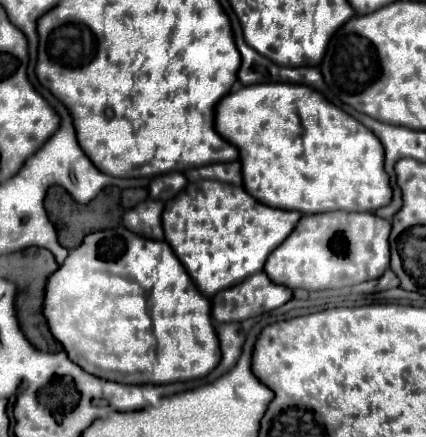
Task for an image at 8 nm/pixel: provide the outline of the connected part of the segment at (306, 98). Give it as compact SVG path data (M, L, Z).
M254 84L230 92L216 106L216 130L240 150L246 192L274 208L298 210L302 214L332 210L376 212L392 200L392 186L384 170L384 148L380 148L380 140L376 140L364 124L328 102L310 86Z

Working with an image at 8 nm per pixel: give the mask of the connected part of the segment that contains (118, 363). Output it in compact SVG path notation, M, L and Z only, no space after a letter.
M118 226L118 228L112 228L112 230L92 232L84 238L84 242L78 248L72 250L72 254L66 258L66 262L48 278L46 300L44 300L44 316L48 320L50 332L54 334L56 340L60 340L64 344L64 350L68 352L72 362L76 362L80 368L84 368L86 372L90 372L98 378L106 378L106 380L114 380L114 382L122 382L122 384L156 384L156 382L158 384L168 384L168 382L204 378L206 374L210 374L220 364L220 358L222 358L220 340L218 340L216 328L212 324L210 300L206 296L200 296L200 290L196 288L196 284L192 284L188 272L184 272L184 266L180 264L180 260L172 252L170 244L136 236L130 230L126 230L124 226Z

